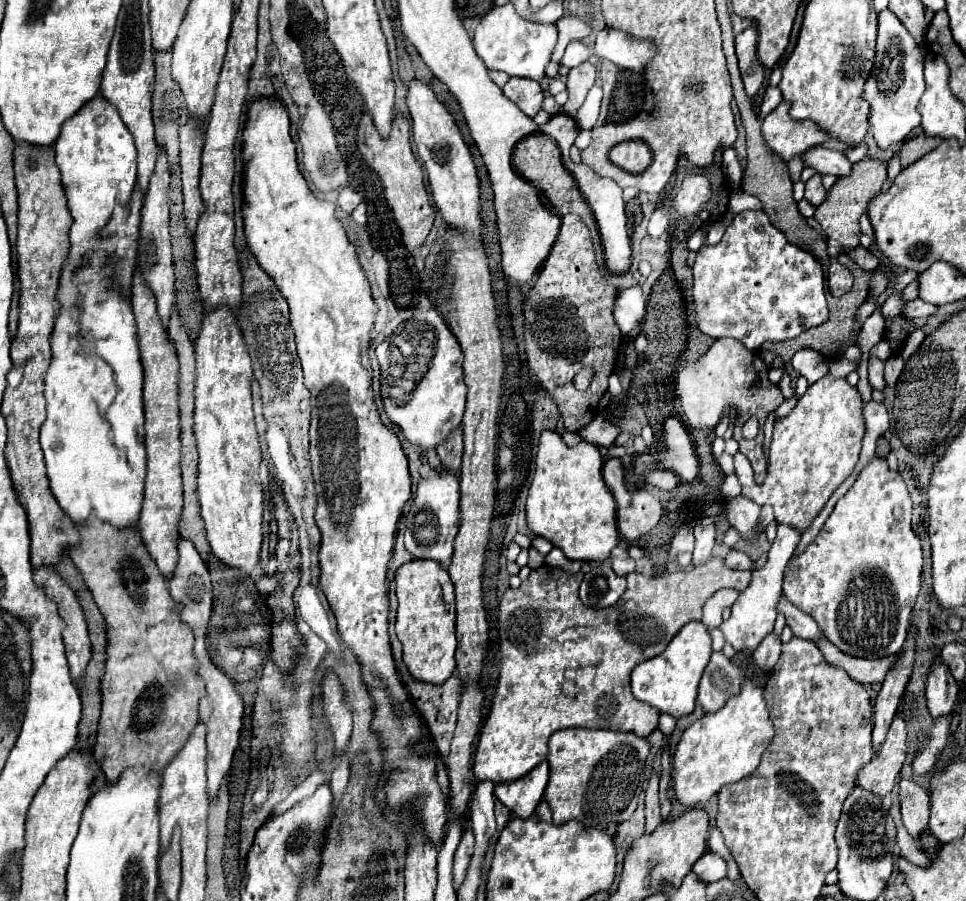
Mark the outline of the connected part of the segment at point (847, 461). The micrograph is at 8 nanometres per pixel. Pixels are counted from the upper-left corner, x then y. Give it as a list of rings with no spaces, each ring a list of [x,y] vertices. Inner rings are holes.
[[[830,373],[808,387],[796,407],[782,421],[774,423],[768,477],[761,485],[754,481],[748,458],[736,453],[734,467],[742,483],[742,495],[754,503],[770,503],[778,523],[786,523],[800,533],[808,531],[832,493],[854,471],[862,449],[862,401],[858,391],[854,391],[856,387],[850,387],[846,379]]]

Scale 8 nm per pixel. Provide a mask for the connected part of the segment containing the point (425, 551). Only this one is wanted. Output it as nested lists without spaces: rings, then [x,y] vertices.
[[[432,473],[428,479],[420,481],[412,509],[406,517],[406,551],[414,559],[432,559],[442,567],[450,565],[452,559],[452,543],[458,533],[458,475],[454,473]]]

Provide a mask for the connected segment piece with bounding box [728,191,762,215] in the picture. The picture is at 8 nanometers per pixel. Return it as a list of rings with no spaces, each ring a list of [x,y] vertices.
[[[738,191],[738,193],[734,193],[734,195],[730,197],[728,207],[730,207],[730,213],[736,215],[736,213],[742,213],[742,211],[746,211],[746,209],[760,209],[762,205],[760,205],[760,201],[758,201],[756,197],[748,197],[746,193]]]

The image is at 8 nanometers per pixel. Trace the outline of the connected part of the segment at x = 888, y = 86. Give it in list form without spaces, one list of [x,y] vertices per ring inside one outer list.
[[[892,11],[878,13],[878,45],[874,71],[866,81],[864,99],[870,103],[870,129],[876,145],[882,151],[892,149],[896,143],[904,141],[908,133],[920,125],[920,113],[916,105],[922,97],[922,45],[918,45],[900,19]]]

